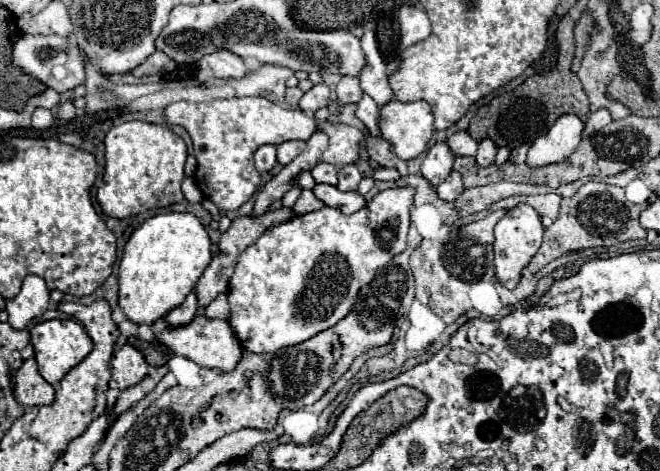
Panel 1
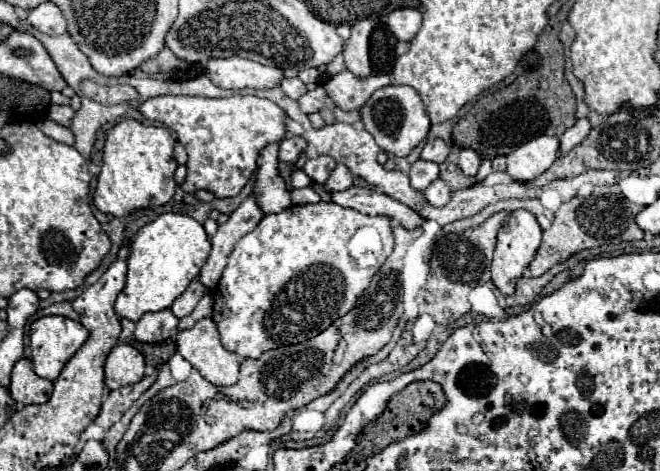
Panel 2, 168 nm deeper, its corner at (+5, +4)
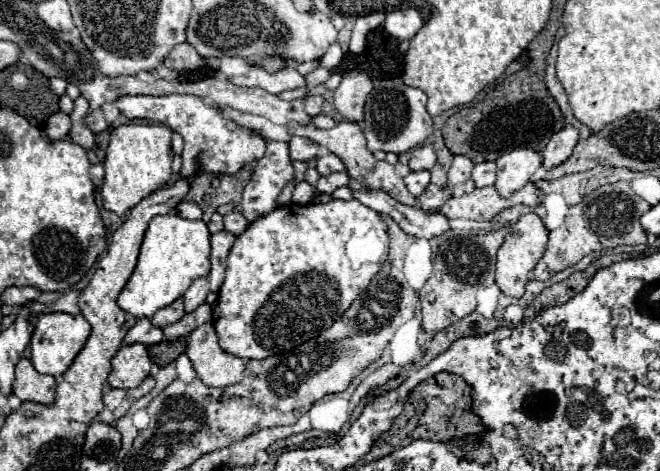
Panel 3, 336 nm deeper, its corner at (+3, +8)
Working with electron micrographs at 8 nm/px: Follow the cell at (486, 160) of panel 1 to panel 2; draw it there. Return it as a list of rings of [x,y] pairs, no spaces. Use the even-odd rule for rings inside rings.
[[[464,148],[464,150],[460,152],[458,166],[460,166],[460,170],[462,170],[464,176],[476,176],[478,166],[480,166],[480,156],[478,156],[474,150]]]

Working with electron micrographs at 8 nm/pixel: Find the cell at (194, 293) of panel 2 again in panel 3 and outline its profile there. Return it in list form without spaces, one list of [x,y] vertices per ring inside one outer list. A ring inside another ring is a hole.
[[[178,298],[178,300],[172,302],[170,306],[158,310],[158,312],[152,316],[152,322],[154,322],[156,326],[162,326],[162,328],[164,328],[164,326],[168,326],[168,324],[178,322],[184,314],[186,314],[186,312],[184,312],[184,298]]]

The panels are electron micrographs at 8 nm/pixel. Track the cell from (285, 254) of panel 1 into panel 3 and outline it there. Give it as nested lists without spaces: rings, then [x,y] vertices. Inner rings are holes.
[[[330,200],[326,204],[320,202],[320,204],[304,204],[304,206],[288,204],[288,206],[280,206],[280,208],[272,210],[272,212],[268,212],[268,216],[262,216],[260,220],[252,222],[236,238],[236,242],[234,242],[234,246],[230,250],[230,256],[226,260],[226,278],[224,278],[224,284],[220,286],[218,300],[212,306],[212,324],[214,324],[216,332],[218,332],[220,346],[226,352],[230,352],[234,356],[240,356],[244,360],[250,360],[250,358],[262,360],[262,358],[268,358],[270,354],[290,352],[294,346],[304,344],[306,340],[312,340],[312,338],[324,334],[332,326],[332,322],[338,320],[350,308],[350,304],[358,298],[358,294],[366,290],[366,286],[370,284],[370,280],[384,266],[386,256],[388,256],[388,232],[386,232],[386,224],[384,224],[384,220],[382,220],[382,216],[378,212],[370,210],[368,206],[360,204],[358,200]]]

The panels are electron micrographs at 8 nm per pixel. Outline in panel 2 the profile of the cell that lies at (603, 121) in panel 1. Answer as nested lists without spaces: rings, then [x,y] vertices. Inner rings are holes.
[[[576,120],[576,124],[560,136],[560,154],[568,154],[576,144],[580,144],[588,136],[588,132],[590,132],[590,122]]]

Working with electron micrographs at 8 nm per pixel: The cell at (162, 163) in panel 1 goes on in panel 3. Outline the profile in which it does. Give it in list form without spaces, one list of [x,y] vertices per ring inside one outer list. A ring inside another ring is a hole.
[[[122,124],[118,128],[110,128],[110,146],[106,148],[104,160],[106,174],[100,188],[106,210],[124,216],[140,200],[170,182],[170,164],[174,158],[170,140],[172,130],[164,124]]]

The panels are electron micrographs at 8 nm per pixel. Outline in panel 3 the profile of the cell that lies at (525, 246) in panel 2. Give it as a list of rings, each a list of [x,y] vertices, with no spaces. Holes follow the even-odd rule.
[[[534,212],[520,216],[518,222],[510,228],[504,244],[498,250],[498,262],[496,262],[496,284],[500,286],[500,290],[506,296],[520,298],[524,294],[524,286],[530,278],[530,272],[542,258],[542,254],[546,250],[546,242],[548,242],[548,230],[542,224],[540,216]]]

